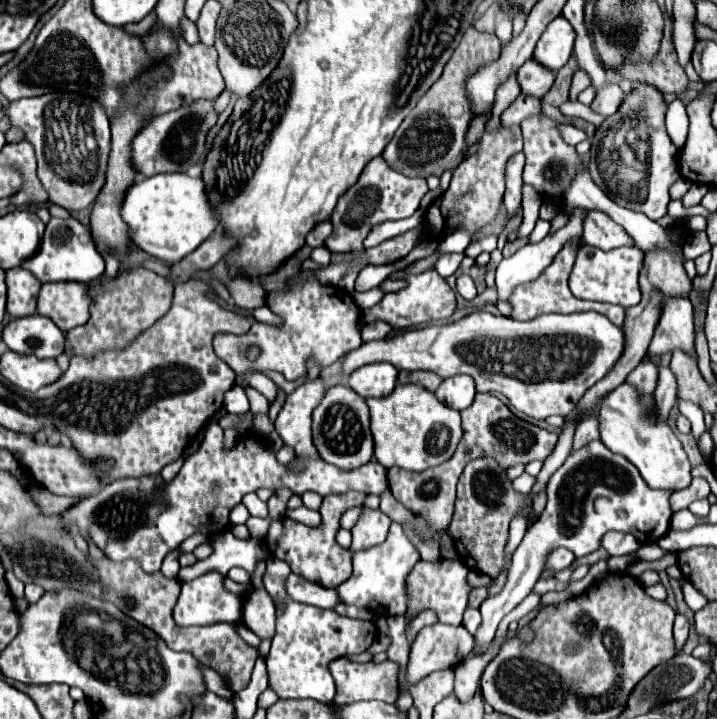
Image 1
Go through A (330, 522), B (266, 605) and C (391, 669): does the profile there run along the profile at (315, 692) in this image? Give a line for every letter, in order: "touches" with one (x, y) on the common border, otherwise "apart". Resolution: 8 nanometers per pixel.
A: touches (283, 561)
B: touches (270, 595)
C: touches (333, 676)

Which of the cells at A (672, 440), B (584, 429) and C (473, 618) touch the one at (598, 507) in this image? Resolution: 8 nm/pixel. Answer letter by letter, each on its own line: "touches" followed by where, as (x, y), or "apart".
A: touches (634, 466)
B: touches (585, 446)
C: touches (480, 619)

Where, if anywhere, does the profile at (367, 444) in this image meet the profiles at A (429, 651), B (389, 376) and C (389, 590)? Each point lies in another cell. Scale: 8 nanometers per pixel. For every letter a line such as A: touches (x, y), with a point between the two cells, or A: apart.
A: apart
B: touches (355, 391)
C: apart

